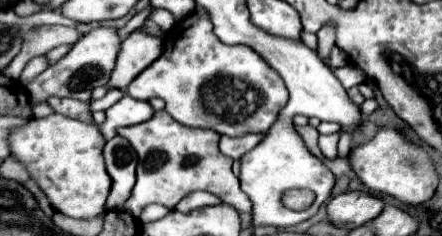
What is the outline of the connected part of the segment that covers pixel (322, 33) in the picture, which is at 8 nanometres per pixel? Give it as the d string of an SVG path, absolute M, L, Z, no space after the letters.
M327 24L317 33L319 57L324 61L330 56L333 46L335 46L335 25Z

